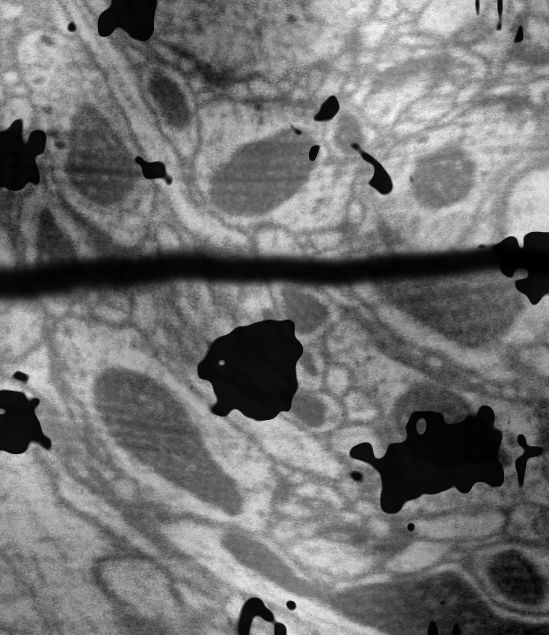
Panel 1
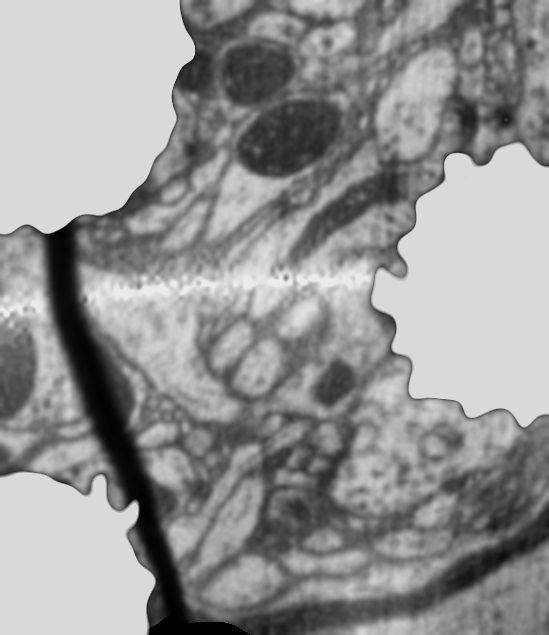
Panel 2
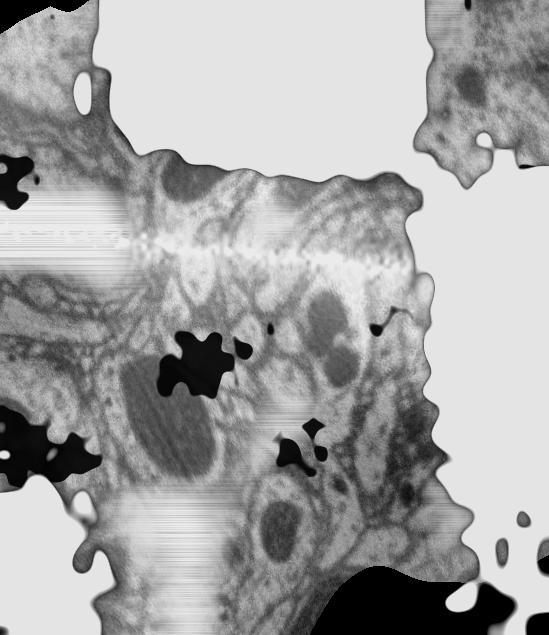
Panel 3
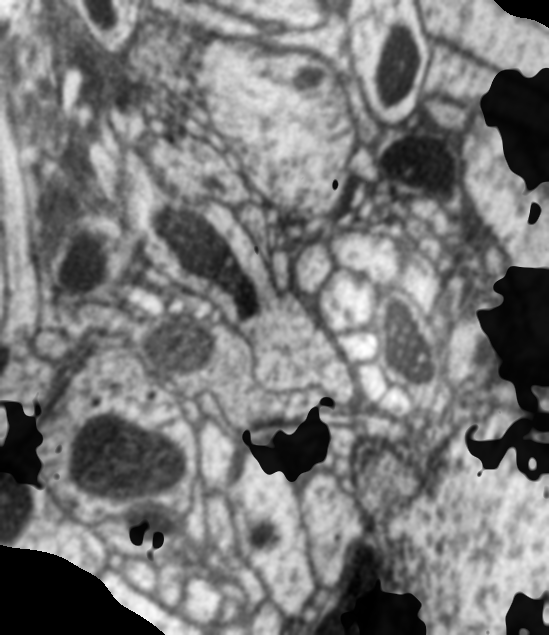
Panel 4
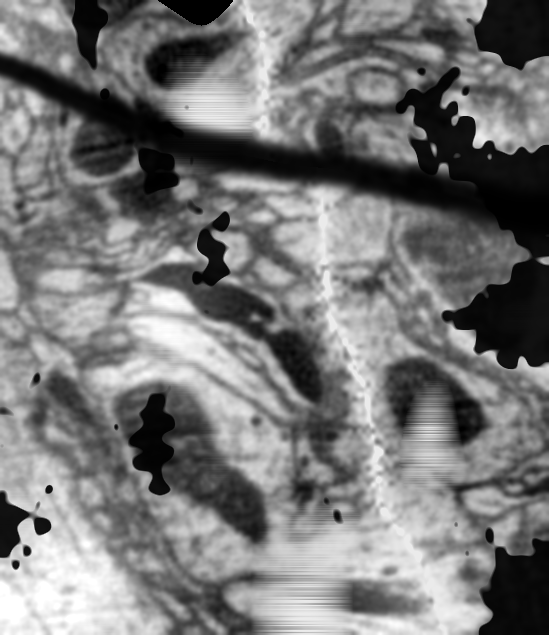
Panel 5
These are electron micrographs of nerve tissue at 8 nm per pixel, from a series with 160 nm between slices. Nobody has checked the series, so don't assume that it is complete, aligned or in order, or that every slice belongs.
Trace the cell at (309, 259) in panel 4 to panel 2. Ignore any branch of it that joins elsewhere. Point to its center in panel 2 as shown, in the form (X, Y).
(225, 347)

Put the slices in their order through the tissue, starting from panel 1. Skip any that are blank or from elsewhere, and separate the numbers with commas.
1, 5, 3, 2, 4

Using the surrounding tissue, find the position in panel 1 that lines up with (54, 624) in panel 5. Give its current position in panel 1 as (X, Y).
(18, 574)

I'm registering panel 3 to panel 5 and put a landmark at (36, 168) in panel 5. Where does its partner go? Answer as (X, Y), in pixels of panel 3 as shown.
(266, 600)

